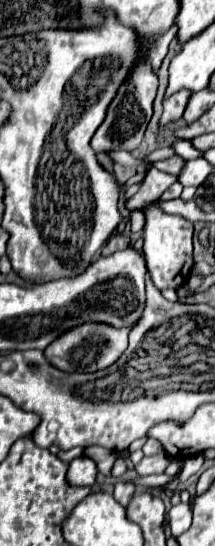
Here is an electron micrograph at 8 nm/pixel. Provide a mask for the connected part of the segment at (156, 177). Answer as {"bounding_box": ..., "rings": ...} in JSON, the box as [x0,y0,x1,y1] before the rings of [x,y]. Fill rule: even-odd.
{"bounding_box":[125,167,177,210],"rings":[[[151,167],[145,175],[139,192],[131,200],[125,202],[125,208],[127,210],[137,210],[137,208],[143,208],[143,206],[147,206],[151,202],[157,202],[161,198],[161,194],[175,181],[177,181],[176,176]]]}

